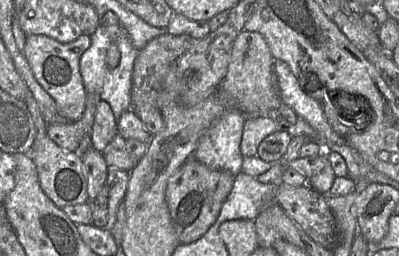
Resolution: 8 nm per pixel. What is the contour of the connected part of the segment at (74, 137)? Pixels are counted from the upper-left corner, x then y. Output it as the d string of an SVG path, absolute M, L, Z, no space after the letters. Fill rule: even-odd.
M87 93L82 117L68 124L48 124L46 135L65 151L74 152L86 135L90 135L98 103L101 101L96 93Z

